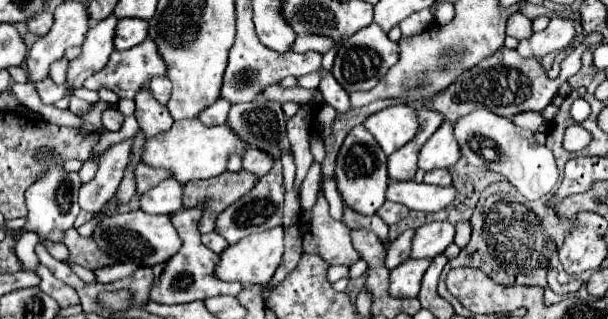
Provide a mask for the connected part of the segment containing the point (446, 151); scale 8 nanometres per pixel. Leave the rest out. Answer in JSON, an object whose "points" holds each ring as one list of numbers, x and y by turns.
{"points":[[444,121,438,131,422,147,418,167,424,171,432,169,450,169,460,159,460,145,454,137,454,125]]}

